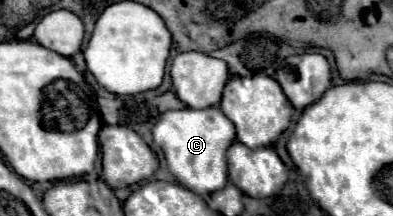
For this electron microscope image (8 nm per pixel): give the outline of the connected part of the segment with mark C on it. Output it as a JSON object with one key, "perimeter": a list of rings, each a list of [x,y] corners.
{"perimeter":[[[211,106],[205,110],[167,110],[153,126],[153,142],[161,146],[175,180],[191,192],[211,194],[227,184],[225,152],[235,142],[235,126],[233,122],[229,122],[229,118],[225,118],[219,106]]]}

